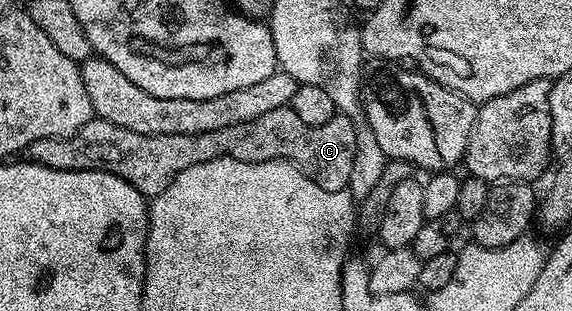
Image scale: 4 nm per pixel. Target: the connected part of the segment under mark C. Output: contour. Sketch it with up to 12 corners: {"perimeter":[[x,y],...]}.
{"perimeter":[[291,108],[201,135],[137,135],[92,119],[37,139],[36,165],[105,171],[161,195],[185,167],[281,159],[351,184],[356,122]]}

